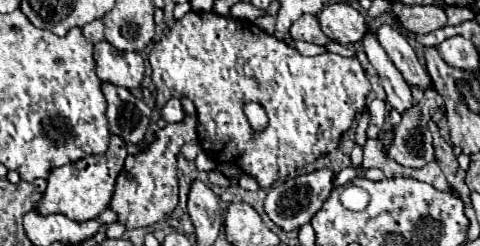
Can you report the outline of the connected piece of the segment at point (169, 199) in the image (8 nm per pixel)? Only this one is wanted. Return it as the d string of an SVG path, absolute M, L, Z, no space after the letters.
M186 116L178 124L170 124L164 130L158 130L154 134L154 142L142 150L136 156L128 156L124 162L122 172L118 174L116 188L110 200L110 210L116 212L118 222L124 224L128 230L132 228L144 228L152 226L156 222L162 222L166 216L172 214L172 210L178 204L178 178L176 178L176 156L180 152L180 146L196 140L196 116Z

